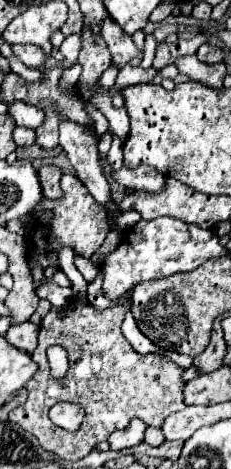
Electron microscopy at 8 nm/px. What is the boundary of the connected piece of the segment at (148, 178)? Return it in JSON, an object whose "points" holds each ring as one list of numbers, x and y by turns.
{"points":[[122,167,120,171,112,173,114,181,122,187,134,187,134,189,146,189,146,191,162,191,164,177,154,167]]}

